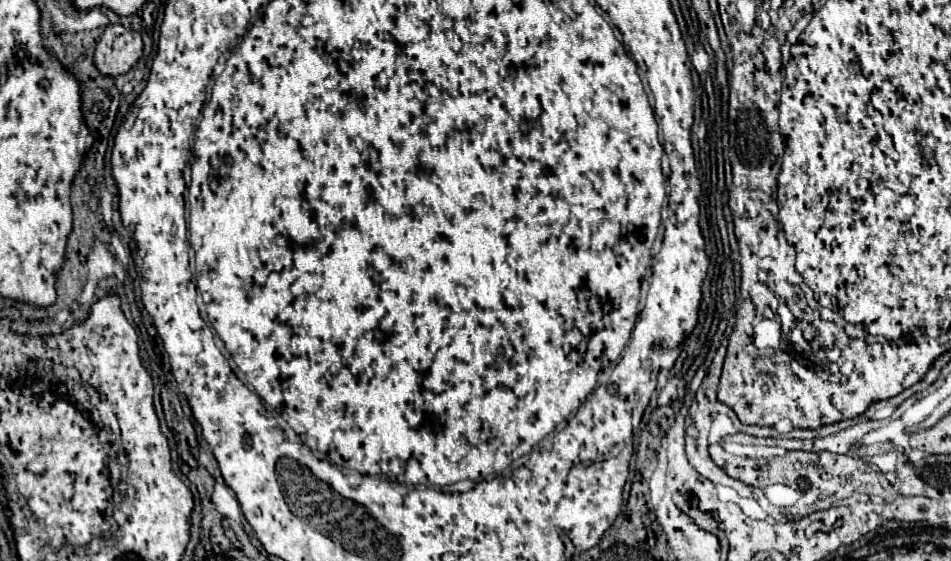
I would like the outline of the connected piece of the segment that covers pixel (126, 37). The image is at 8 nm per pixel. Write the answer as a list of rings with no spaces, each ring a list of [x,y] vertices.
[[[107,25],[105,33],[99,39],[97,49],[95,49],[95,65],[101,73],[115,77],[115,75],[131,71],[139,63],[141,55],[143,55],[143,39],[141,39],[139,31],[125,29],[123,25]]]

